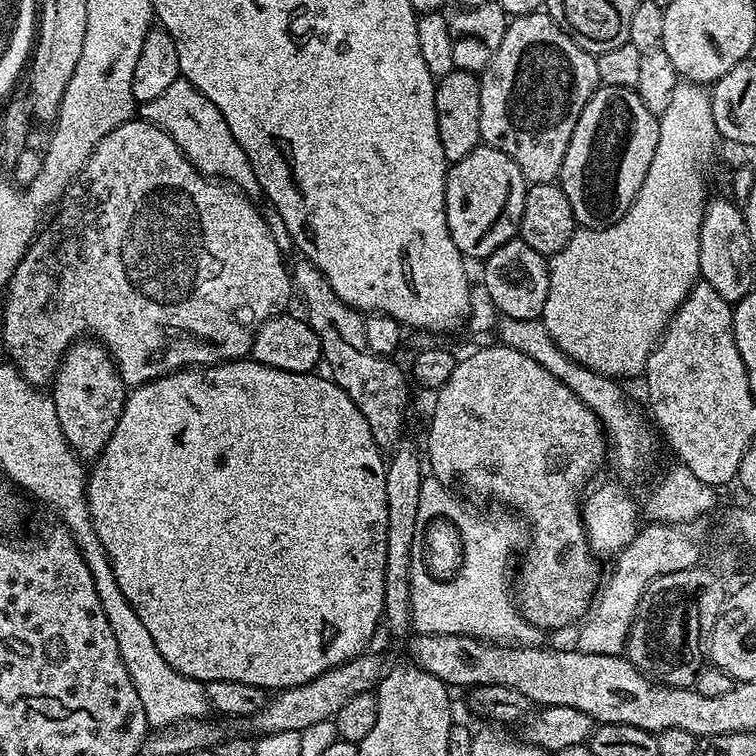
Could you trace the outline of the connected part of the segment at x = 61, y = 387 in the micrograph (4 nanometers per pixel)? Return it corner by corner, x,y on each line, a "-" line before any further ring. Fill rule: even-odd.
81,338
71,344
60,358
50,395
58,414
58,426
62,426
62,434
72,451
81,461
95,462
106,450
118,418
122,418
126,399
125,382
108,349
95,338

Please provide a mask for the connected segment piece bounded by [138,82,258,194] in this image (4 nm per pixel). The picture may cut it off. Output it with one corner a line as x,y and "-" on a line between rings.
177,82
170,86
166,94
154,98
154,102
139,105
138,111
143,119
168,132
182,150
182,154
186,154
186,158
202,175
219,178
245,194
257,191
254,166
250,166
246,150
242,150
242,146
234,142
234,134
230,134
230,126
226,126
226,118
222,118
218,106
214,106
210,98
197,92
195,86
187,82

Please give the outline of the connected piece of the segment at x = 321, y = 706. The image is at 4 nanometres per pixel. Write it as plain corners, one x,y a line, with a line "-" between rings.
365,654
355,656
353,660
347,660
345,664
334,666
318,678
306,682
302,686
293,688
282,688
275,693
276,696
269,699
258,710
258,714
249,716
247,720
239,721
238,727
242,731
256,732
255,734
265,734
278,731
298,731
300,733
306,730
306,726
315,726
317,722
335,721
338,710
350,702
350,698
363,692
372,692
380,682
380,677
386,671
386,663
380,656
371,656

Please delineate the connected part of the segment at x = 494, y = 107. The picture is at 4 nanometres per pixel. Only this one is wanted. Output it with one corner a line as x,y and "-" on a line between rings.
541,10
531,12
525,16
514,16
509,19
508,29
502,38
502,46
498,46
494,58
488,63
488,67
485,68
483,72
479,73
479,77
480,97
482,98
482,114
480,115
481,141
483,141
487,147
493,148
494,150
502,150
502,154
506,154
518,166
518,170
522,170
522,174
529,184
557,183
560,179
562,162
566,158
566,146
570,146
570,138
574,134
574,126
578,122
578,114
582,114
586,102
590,102
590,98
596,93
597,88
601,87
601,82
598,78
596,56
591,52
582,50
582,46
578,46
555,22
553,22
547,11

